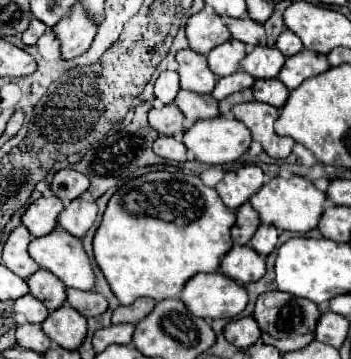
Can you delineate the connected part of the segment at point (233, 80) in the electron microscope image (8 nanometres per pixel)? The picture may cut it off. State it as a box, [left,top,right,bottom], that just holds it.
[211,71,255,101]

